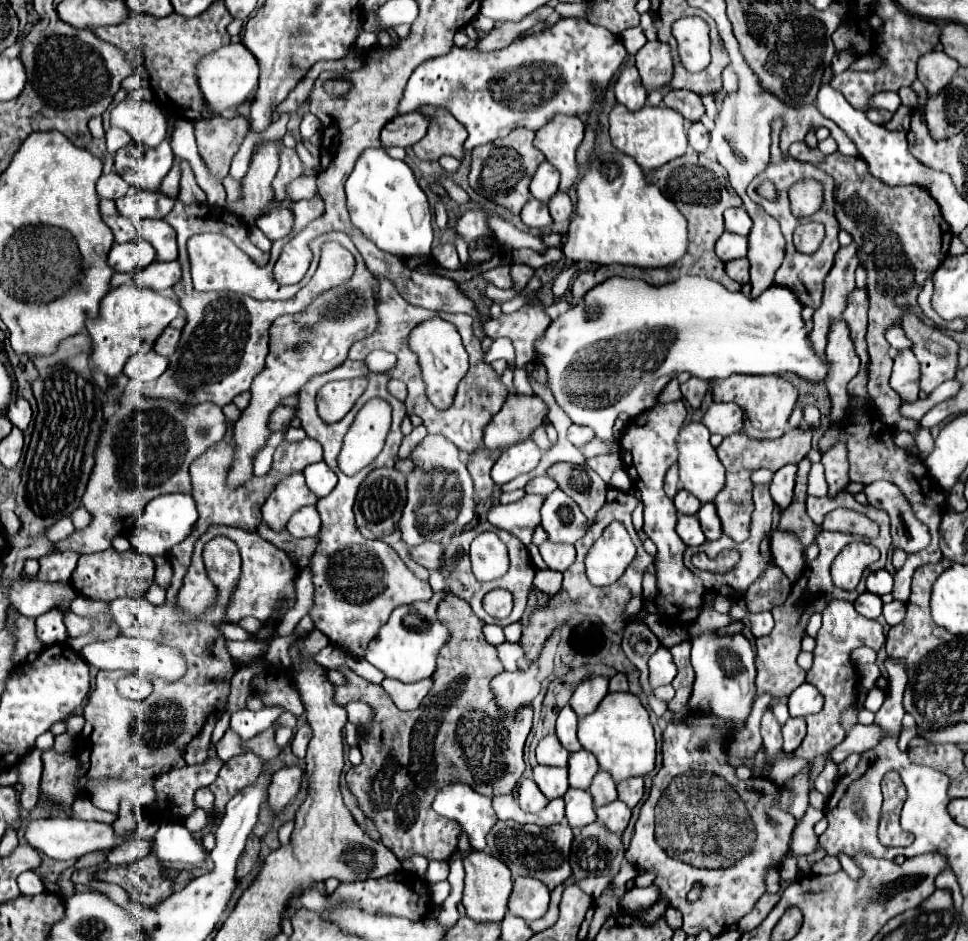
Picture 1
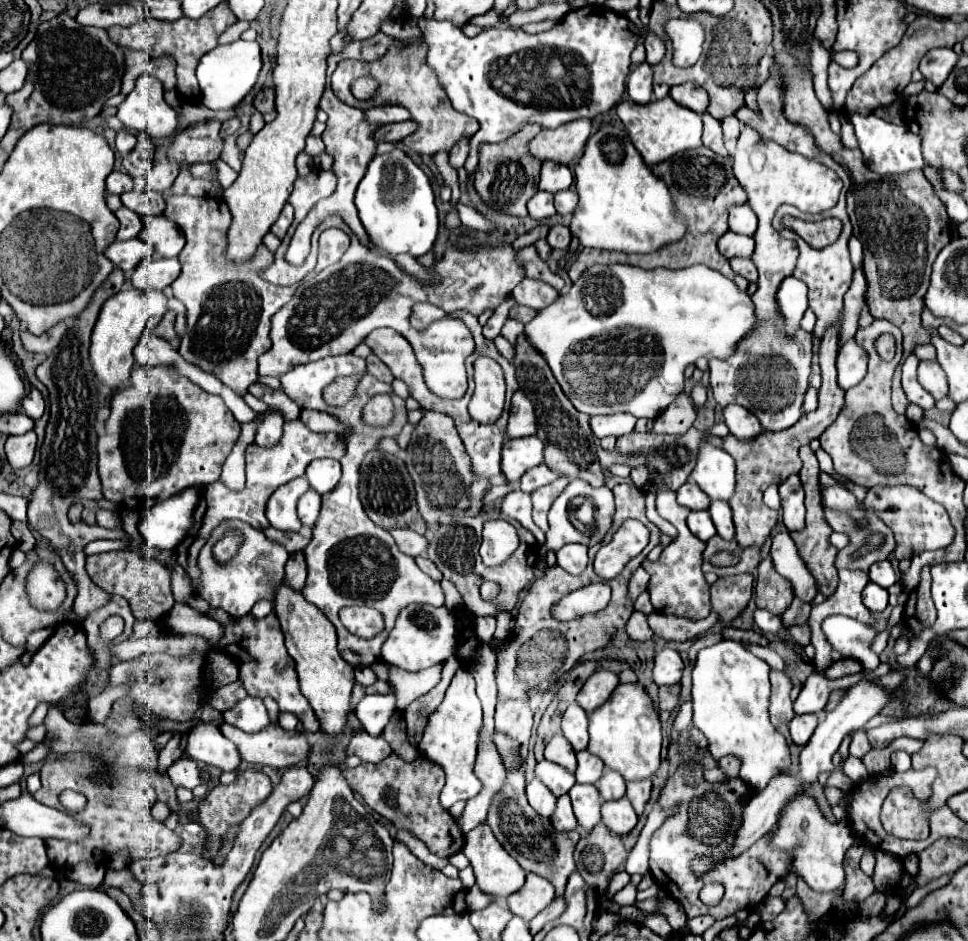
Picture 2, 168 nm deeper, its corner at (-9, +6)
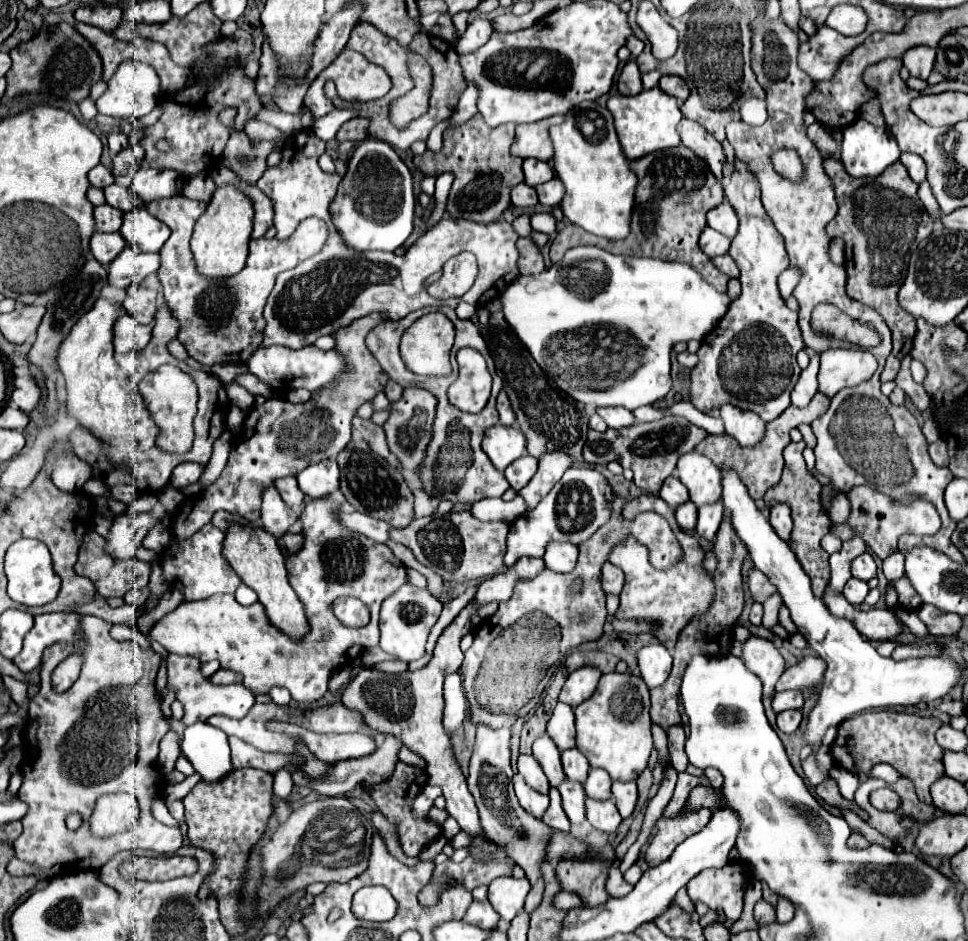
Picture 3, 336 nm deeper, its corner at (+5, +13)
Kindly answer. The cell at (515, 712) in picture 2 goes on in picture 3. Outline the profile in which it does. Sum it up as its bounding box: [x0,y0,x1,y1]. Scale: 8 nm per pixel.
[469,728,551,914]

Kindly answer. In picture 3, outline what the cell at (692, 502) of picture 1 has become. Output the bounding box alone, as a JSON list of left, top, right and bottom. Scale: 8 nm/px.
[659,476,689,506]

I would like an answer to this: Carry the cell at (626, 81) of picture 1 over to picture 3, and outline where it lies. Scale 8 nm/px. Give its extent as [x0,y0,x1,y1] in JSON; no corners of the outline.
[617,58,643,96]

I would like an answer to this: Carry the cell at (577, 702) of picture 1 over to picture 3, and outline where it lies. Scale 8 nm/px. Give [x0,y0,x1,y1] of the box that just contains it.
[559,666,601,708]

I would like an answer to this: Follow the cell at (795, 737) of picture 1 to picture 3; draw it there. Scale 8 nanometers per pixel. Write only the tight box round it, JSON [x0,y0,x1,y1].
[777,710,803,734]

